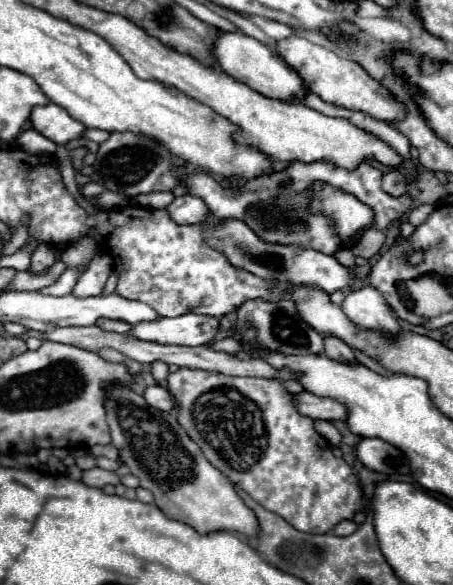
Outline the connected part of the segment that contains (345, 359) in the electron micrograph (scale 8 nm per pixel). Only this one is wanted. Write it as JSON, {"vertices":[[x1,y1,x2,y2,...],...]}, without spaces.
{"vertices":[[325,337,325,355,329,359,339,359,339,363,357,363,353,349,337,337]]}

